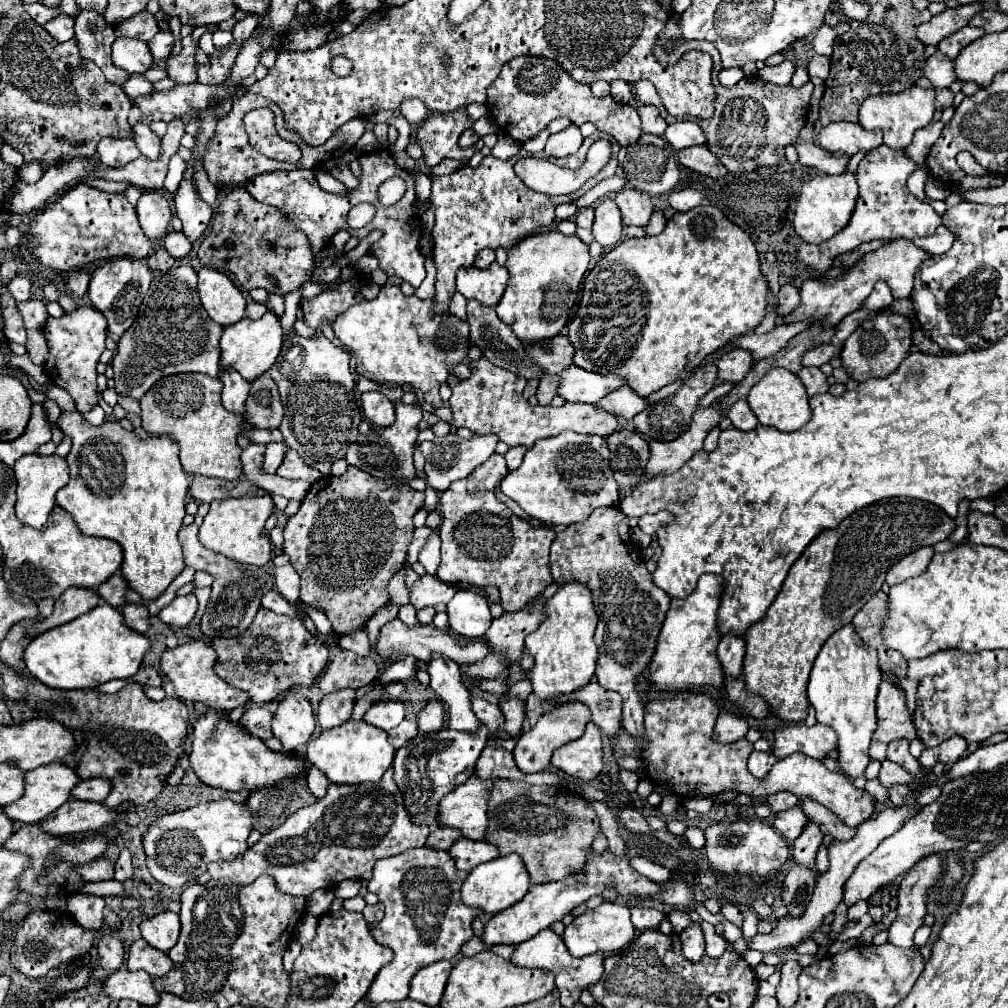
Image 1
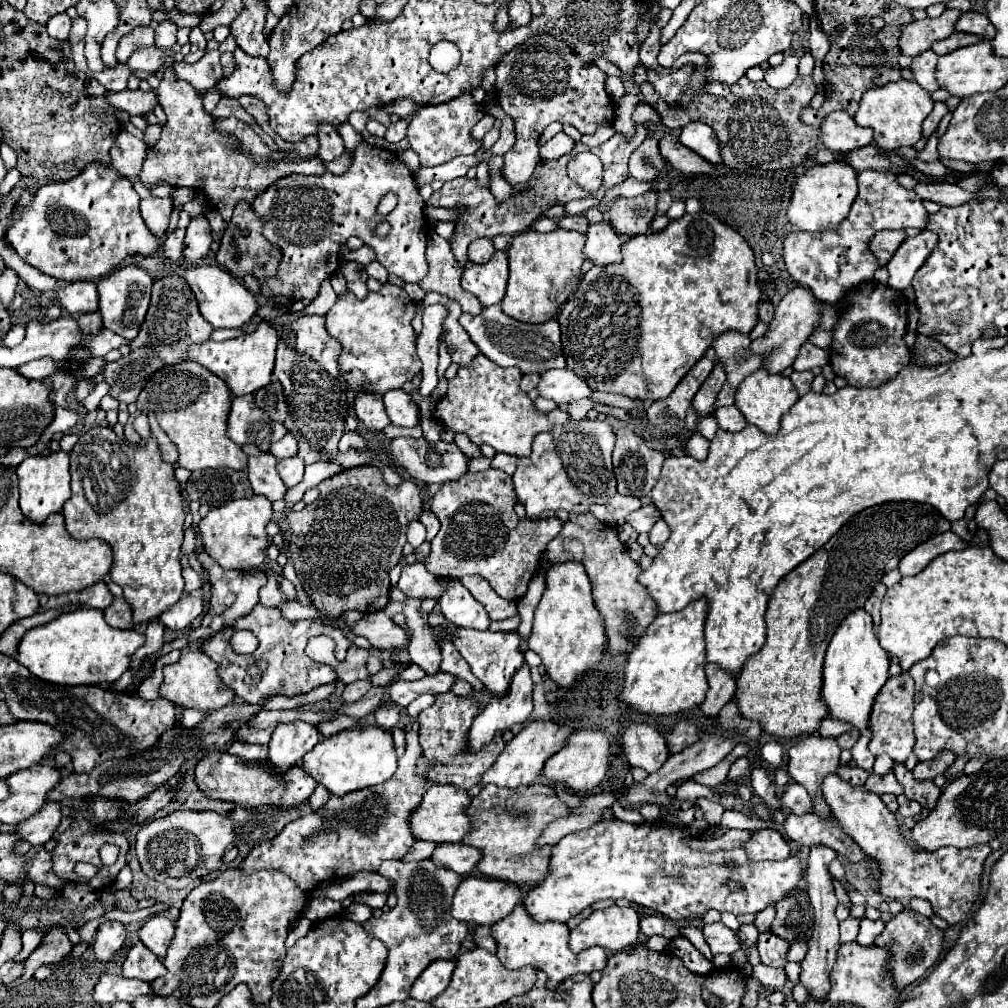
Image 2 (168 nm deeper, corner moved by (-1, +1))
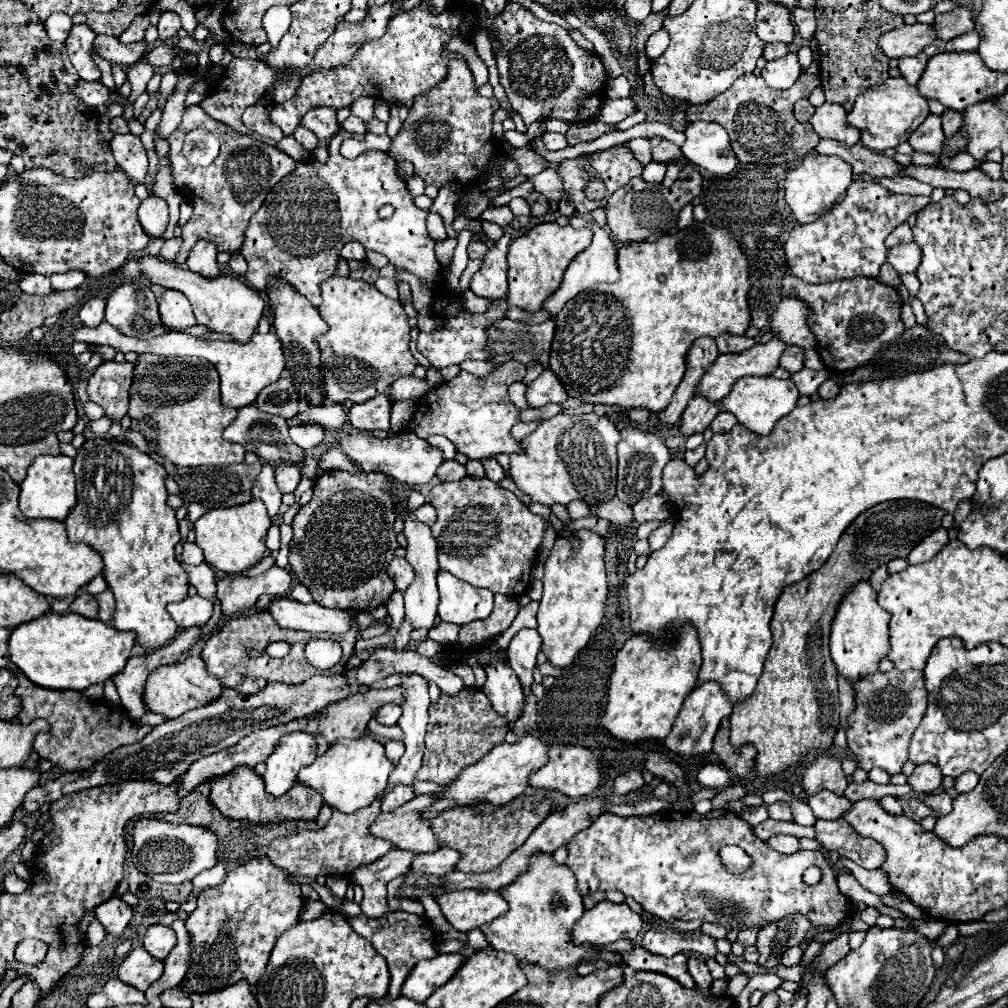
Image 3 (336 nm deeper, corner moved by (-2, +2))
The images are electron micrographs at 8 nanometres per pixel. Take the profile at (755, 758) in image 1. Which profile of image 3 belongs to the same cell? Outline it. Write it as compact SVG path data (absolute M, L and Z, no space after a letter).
M774 802L768 806L768 816L774 820L794 820L794 814L786 802Z

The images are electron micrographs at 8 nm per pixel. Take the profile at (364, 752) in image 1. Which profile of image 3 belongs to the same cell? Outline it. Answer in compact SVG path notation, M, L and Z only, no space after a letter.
M366 734L358 740L340 740L340 744L330 746L326 754L318 756L314 764L300 772L298 782L320 792L324 804L328 804L330 808L350 814L372 804L378 796L382 796L392 770L394 764L388 762L384 746Z

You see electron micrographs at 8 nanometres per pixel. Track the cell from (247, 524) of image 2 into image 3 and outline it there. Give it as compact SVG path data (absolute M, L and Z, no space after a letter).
M250 500L246 504L234 508L218 508L208 510L202 518L194 522L196 544L202 548L206 562L226 574L240 574L254 564L258 564L266 554L266 532L270 528L270 516L260 504L260 500Z

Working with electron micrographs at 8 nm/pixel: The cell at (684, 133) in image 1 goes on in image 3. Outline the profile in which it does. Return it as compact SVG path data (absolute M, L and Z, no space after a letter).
M692 122L686 128L686 142L680 148L684 158L712 174L730 174L738 158L732 152L728 132L716 122Z

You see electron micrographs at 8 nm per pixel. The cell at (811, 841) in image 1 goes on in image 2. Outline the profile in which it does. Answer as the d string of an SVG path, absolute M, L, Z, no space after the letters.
M811 845L807 869L805 869L805 881L807 881L807 893L811 899L811 907L815 911L815 923L813 923L813 935L811 941L807 941L807 955L801 961L801 983L805 989L815 997L823 999L829 993L829 973L833 969L837 951L839 951L839 921L835 917L837 899L833 893L833 875L829 873L829 863L835 859L835 851L825 845Z

